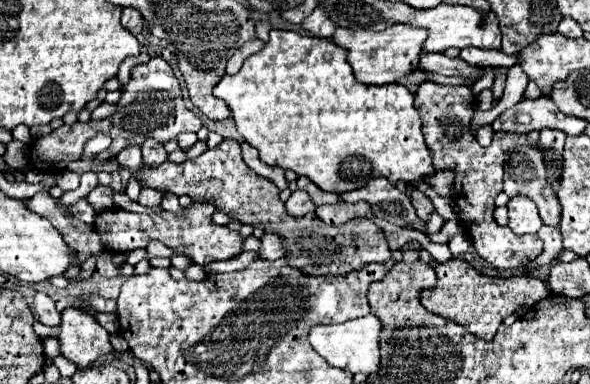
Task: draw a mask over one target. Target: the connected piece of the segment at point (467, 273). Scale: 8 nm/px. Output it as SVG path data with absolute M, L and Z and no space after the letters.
M448 259L446 263L432 261L430 265L434 267L438 281L432 289L422 289L420 293L422 305L436 315L442 315L446 319L460 323L462 327L466 327L472 335L480 339L492 339L502 319L514 313L520 305L532 307L550 295L548 287L532 275L508 277L508 279L486 277L486 275L480 275L470 263L462 259Z

